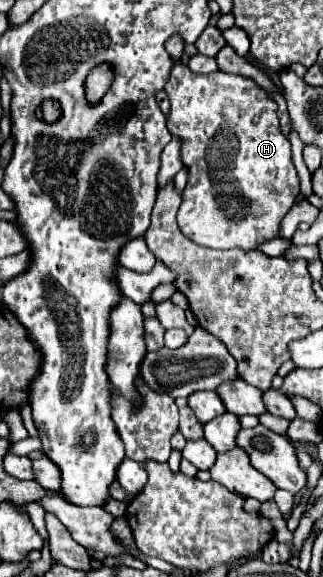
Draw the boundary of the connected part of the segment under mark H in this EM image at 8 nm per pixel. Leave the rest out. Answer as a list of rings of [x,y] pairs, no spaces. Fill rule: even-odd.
[[[174,63],[164,89],[170,97],[168,129],[182,139],[182,163],[188,167],[188,185],[182,191],[178,225],[184,235],[212,249],[258,249],[262,243],[280,235],[284,215],[300,193],[300,181],[292,163],[290,141],[282,135],[276,117],[276,103],[252,79],[214,73],[194,75],[188,67]]]

